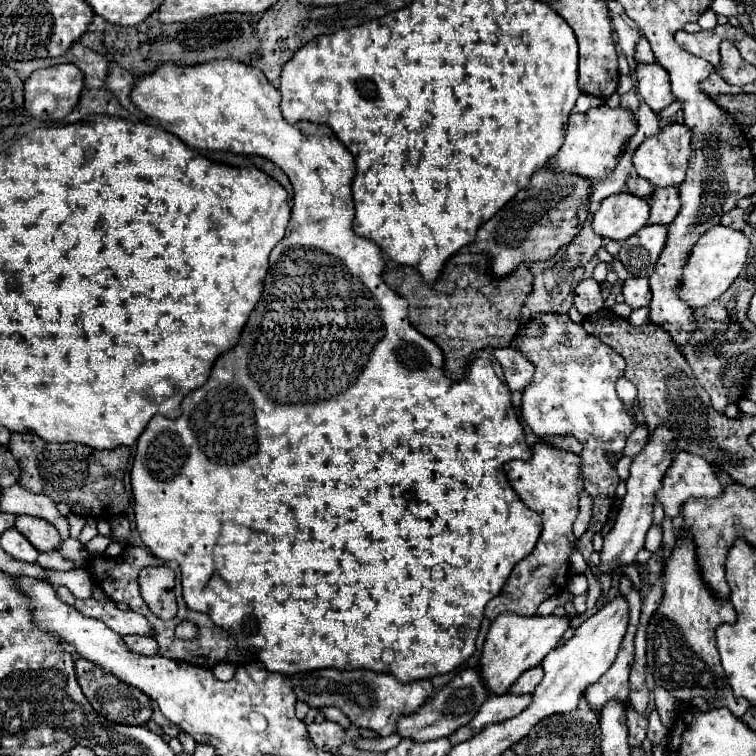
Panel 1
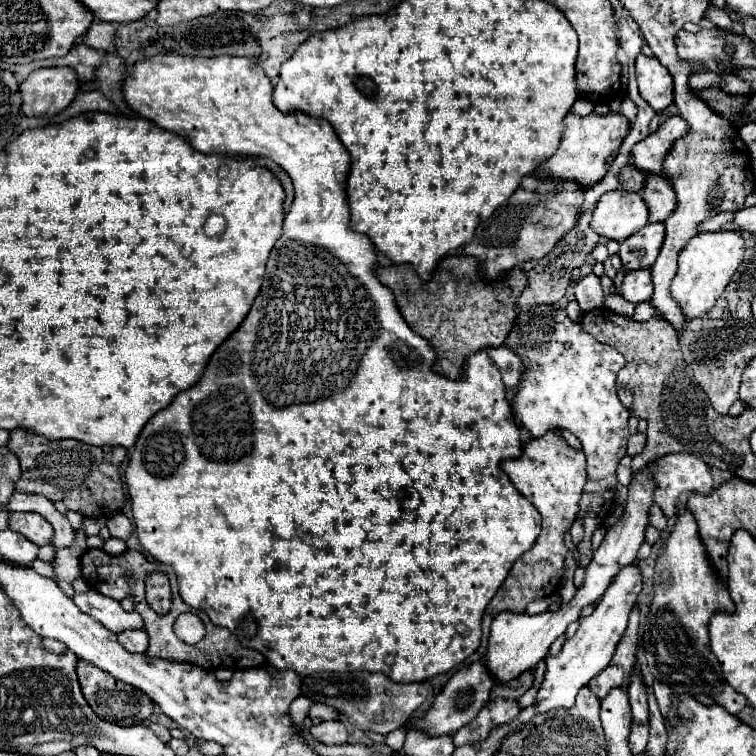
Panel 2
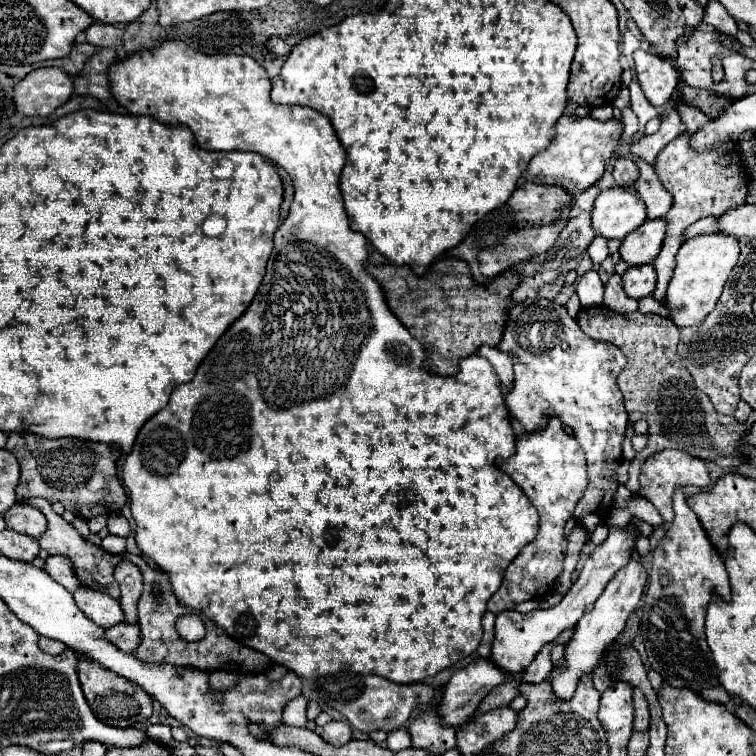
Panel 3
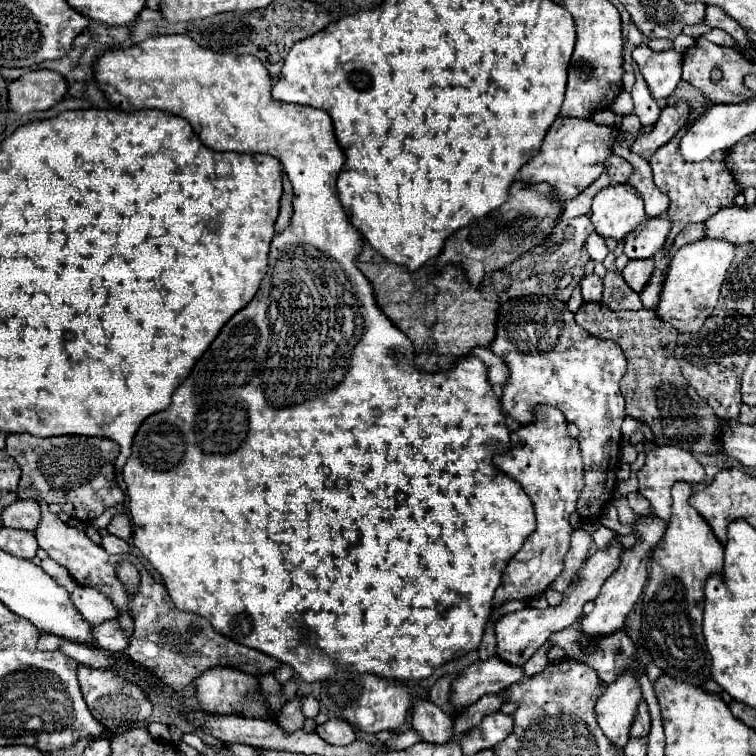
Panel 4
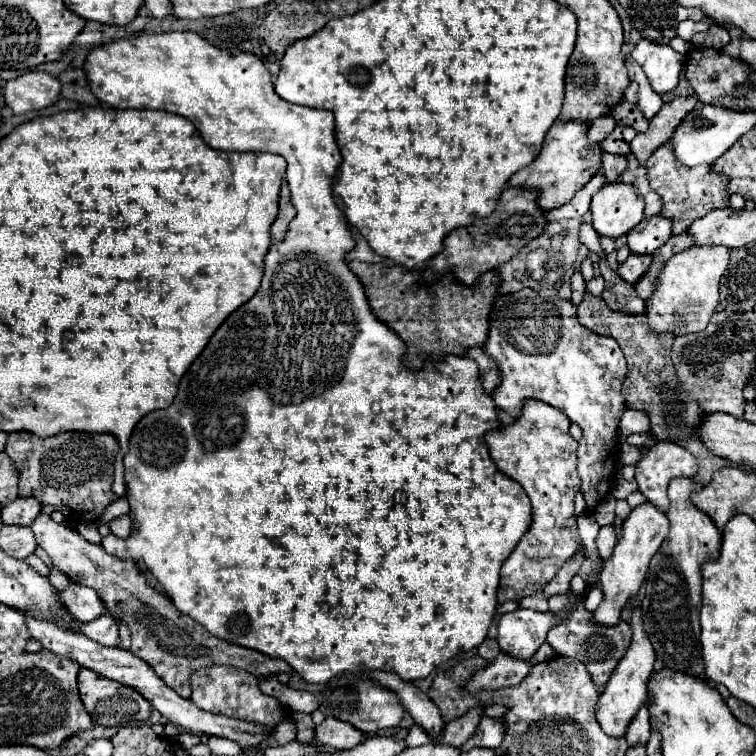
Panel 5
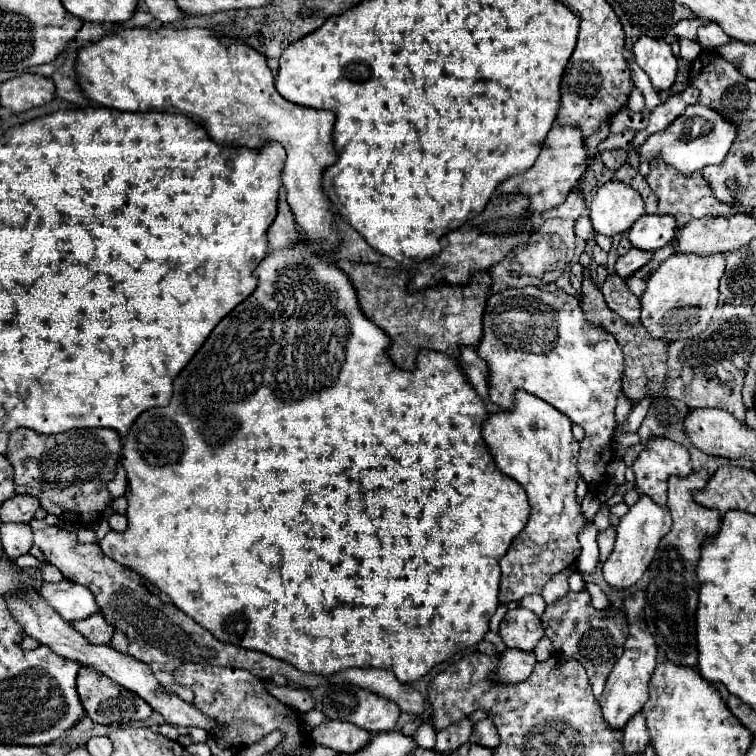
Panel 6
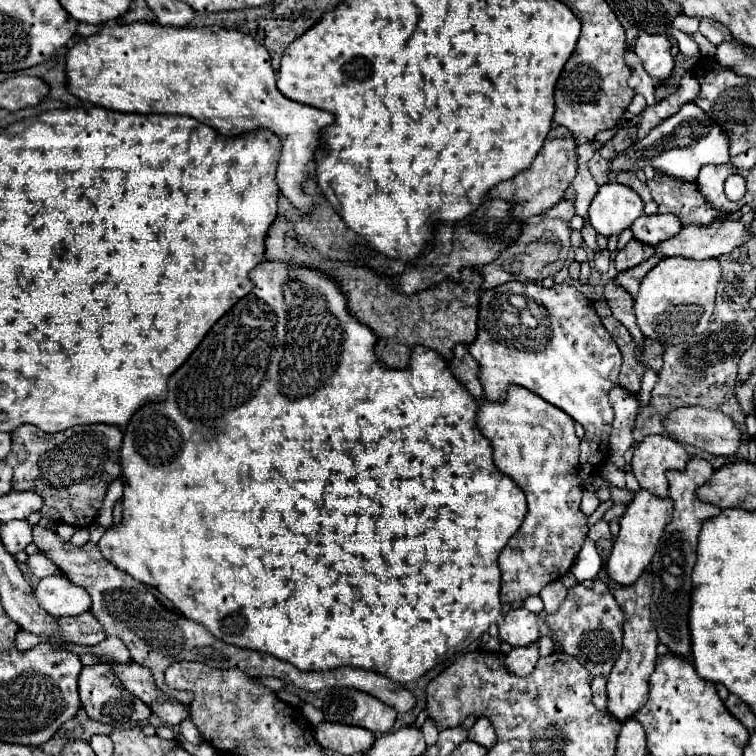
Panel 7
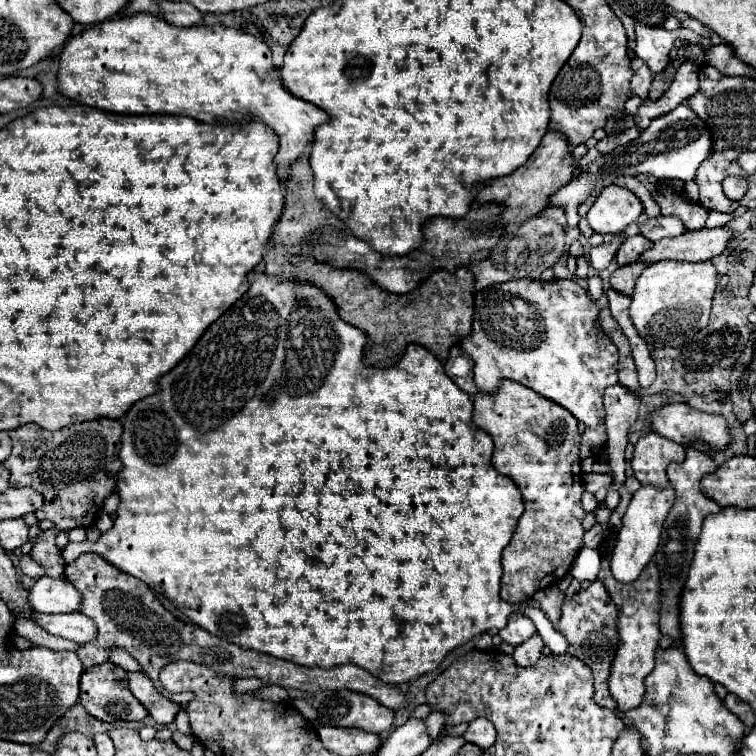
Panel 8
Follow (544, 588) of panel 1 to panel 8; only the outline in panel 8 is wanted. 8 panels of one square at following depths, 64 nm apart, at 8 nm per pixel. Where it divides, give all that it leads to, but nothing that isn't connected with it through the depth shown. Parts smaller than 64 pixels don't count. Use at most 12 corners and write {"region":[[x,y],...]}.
{"region":[[502,380],[472,394],[524,512],[506,602],[556,586],[582,548],[578,420]]}

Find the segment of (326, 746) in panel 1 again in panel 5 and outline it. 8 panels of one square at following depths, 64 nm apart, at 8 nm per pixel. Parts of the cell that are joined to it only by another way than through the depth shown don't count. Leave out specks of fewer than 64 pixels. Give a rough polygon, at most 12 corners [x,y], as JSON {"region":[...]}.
{"region":[[326,718],[314,740],[350,750],[364,740],[348,722]]}

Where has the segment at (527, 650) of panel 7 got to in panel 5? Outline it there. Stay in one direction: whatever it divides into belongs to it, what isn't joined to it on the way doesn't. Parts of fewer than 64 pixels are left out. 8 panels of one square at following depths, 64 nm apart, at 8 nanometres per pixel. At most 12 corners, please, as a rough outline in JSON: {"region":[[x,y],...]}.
{"region":[[502,652],[472,676],[472,688],[516,686],[528,676],[530,660]]}

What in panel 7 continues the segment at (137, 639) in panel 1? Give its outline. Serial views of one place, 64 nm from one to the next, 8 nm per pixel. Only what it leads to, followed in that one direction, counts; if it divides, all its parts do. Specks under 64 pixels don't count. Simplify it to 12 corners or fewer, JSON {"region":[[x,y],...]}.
{"region":[[90,612],[58,616],[56,634],[74,644],[106,638]]}

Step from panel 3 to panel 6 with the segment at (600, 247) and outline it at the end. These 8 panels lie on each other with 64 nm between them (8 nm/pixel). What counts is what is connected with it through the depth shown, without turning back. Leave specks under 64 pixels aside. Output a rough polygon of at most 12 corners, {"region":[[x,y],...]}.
{"region":[[578,218],[576,236],[588,240],[594,234],[590,218]]}

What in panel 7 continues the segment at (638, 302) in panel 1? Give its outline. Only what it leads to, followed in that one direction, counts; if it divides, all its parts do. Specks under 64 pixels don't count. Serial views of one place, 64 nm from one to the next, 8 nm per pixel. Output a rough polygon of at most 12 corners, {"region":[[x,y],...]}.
{"region":[[630,240],[616,252],[618,272],[648,260],[652,246]]}

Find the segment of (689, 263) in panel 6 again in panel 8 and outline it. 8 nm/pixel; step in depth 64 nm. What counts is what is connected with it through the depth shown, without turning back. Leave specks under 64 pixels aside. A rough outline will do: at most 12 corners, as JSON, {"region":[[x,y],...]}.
{"region":[[710,262],[642,270],[630,318],[650,348],[684,344],[708,324]]}

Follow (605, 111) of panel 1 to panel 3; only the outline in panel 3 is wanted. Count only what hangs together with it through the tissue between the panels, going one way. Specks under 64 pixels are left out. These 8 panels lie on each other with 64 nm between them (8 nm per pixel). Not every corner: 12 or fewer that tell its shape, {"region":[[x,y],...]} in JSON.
{"region":[[562,116],[528,182],[584,192],[604,174],[622,122]]}

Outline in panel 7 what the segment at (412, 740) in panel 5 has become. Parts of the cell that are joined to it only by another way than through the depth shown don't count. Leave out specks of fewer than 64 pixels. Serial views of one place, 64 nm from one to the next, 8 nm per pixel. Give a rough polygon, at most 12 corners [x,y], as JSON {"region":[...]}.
{"region":[[428,718],[422,726],[424,740],[430,746],[438,738],[436,720]]}

